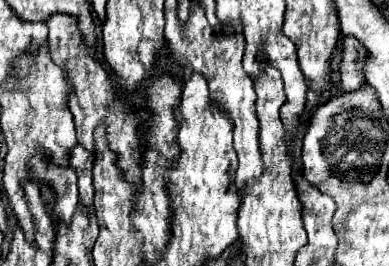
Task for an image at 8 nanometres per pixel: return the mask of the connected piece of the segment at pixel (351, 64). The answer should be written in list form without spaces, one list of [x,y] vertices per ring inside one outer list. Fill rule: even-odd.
[[[353,36],[343,38],[343,50],[341,50],[341,68],[339,76],[341,82],[335,88],[341,92],[357,90],[363,84],[363,64],[365,64],[367,52],[359,40],[353,40]]]

